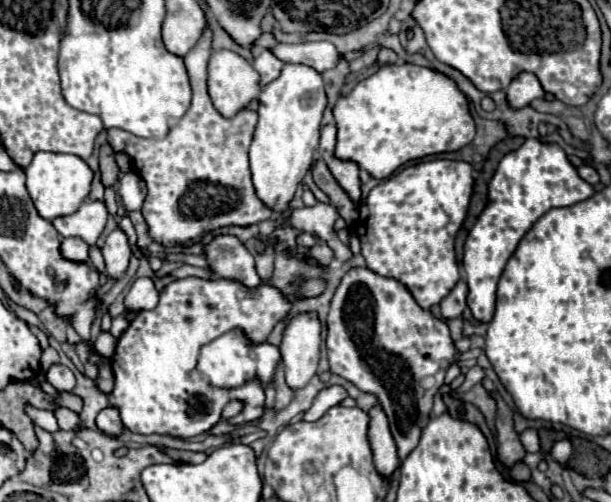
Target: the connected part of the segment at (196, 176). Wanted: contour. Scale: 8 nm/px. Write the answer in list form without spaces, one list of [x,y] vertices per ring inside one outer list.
[[[211,29],[203,33],[199,43],[185,55],[187,73],[191,77],[193,87],[193,103],[191,109],[183,115],[183,121],[171,129],[165,139],[141,139],[123,129],[109,131],[109,145],[115,151],[123,151],[133,159],[137,173],[147,183],[147,197],[141,207],[141,213],[149,225],[149,235],[153,241],[171,247],[171,245],[189,245],[193,241],[201,241],[201,237],[213,229],[227,225],[253,225],[265,221],[273,215],[273,211],[257,197],[255,187],[251,183],[247,145],[251,143],[257,113],[249,109],[241,109],[235,117],[223,117],[211,103],[207,93],[207,61],[211,55]]]

